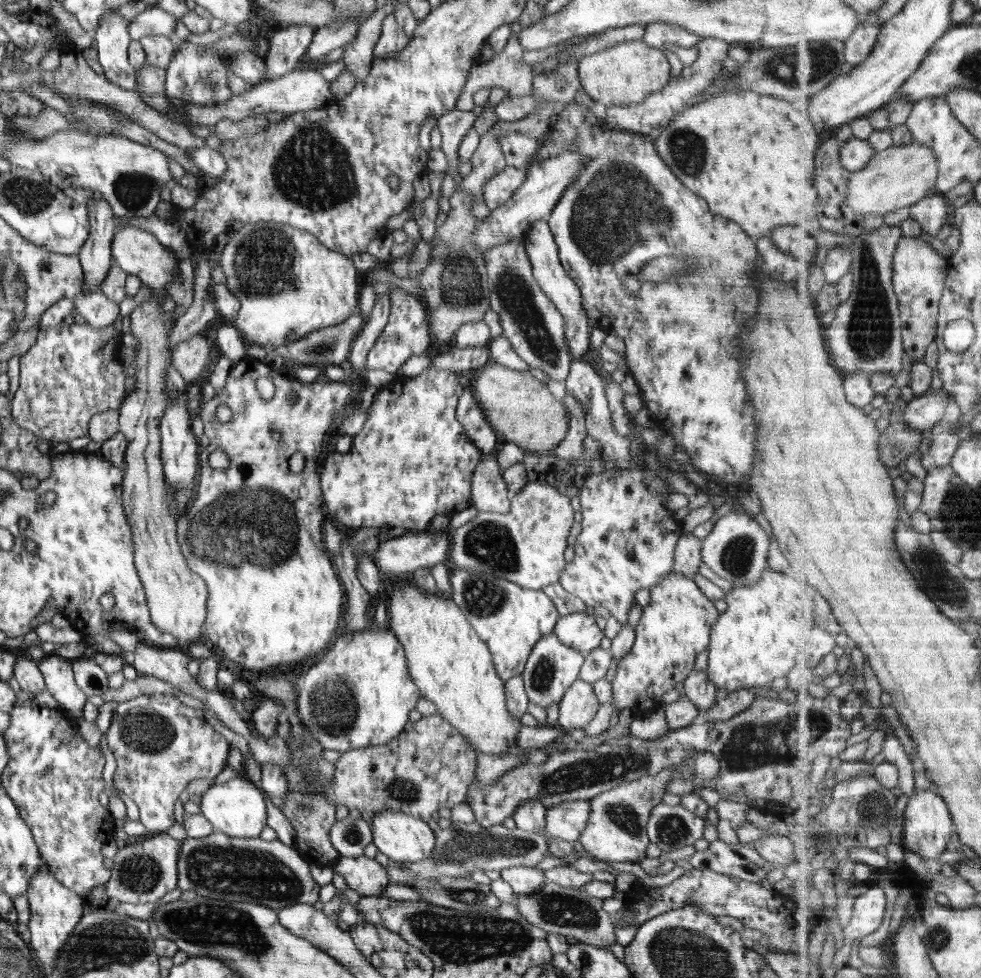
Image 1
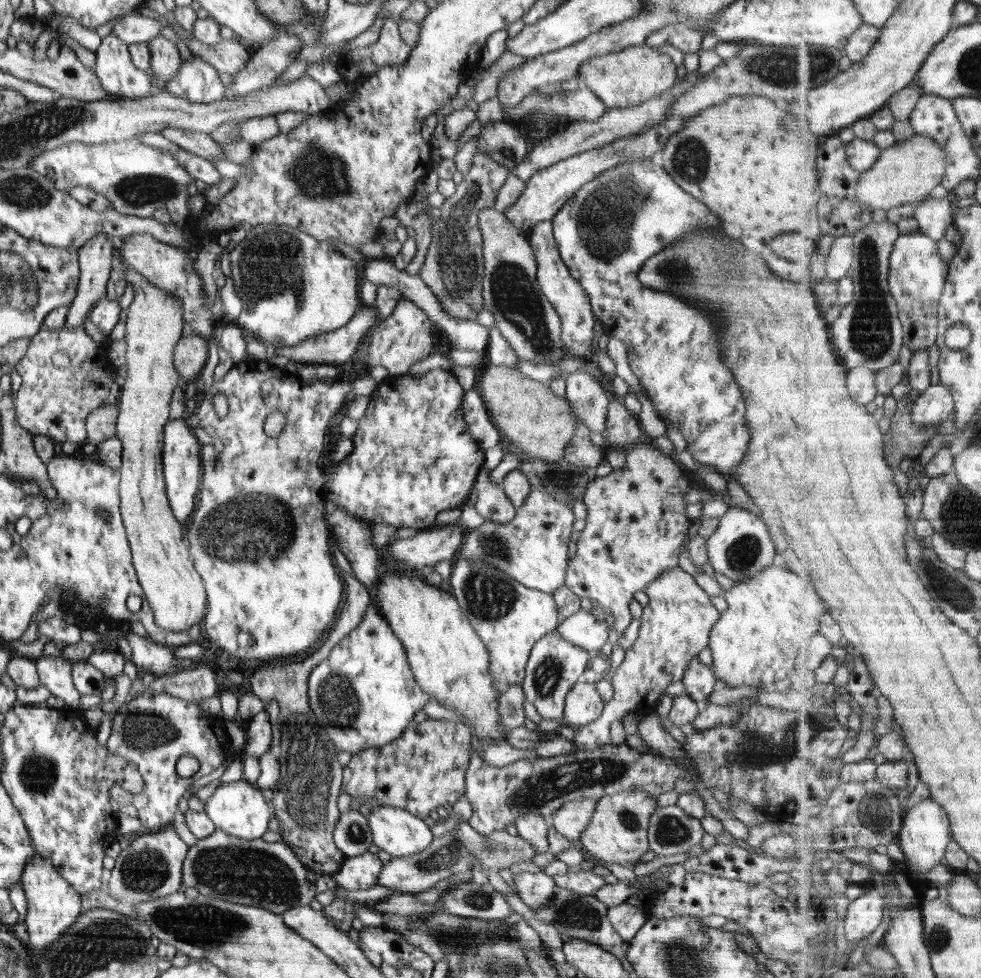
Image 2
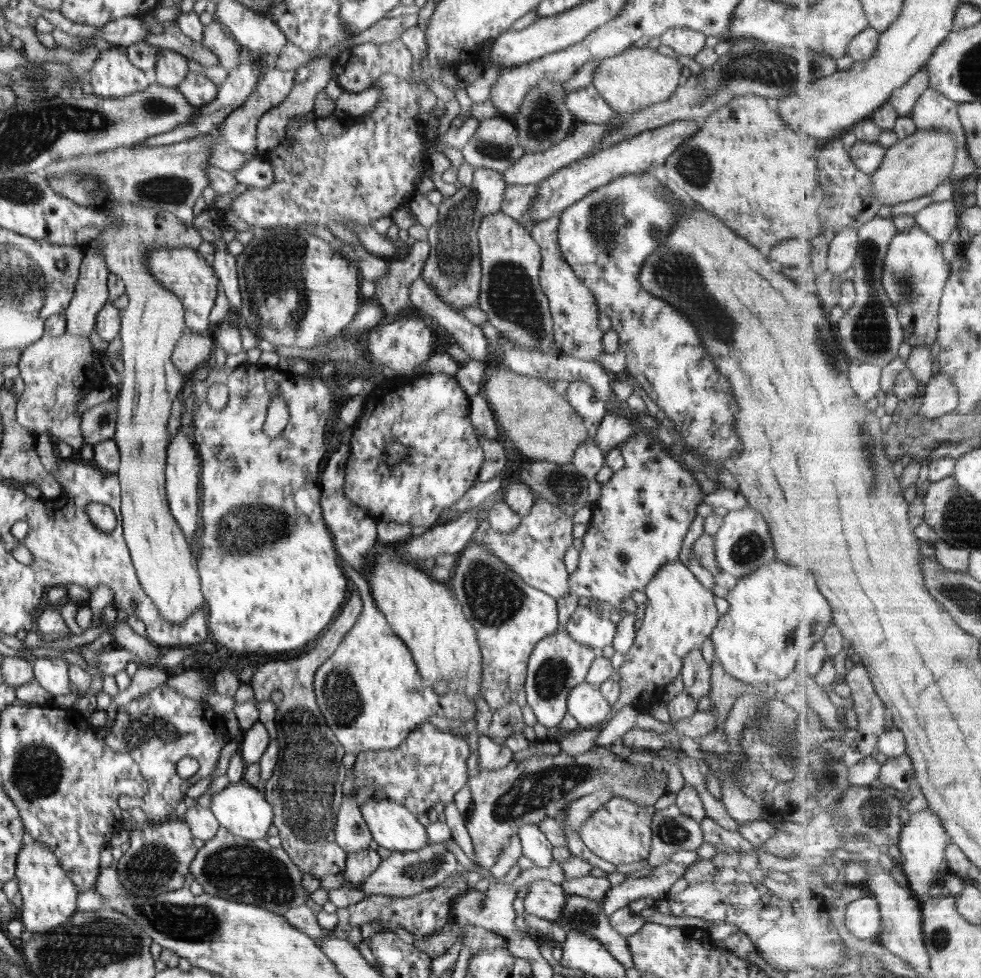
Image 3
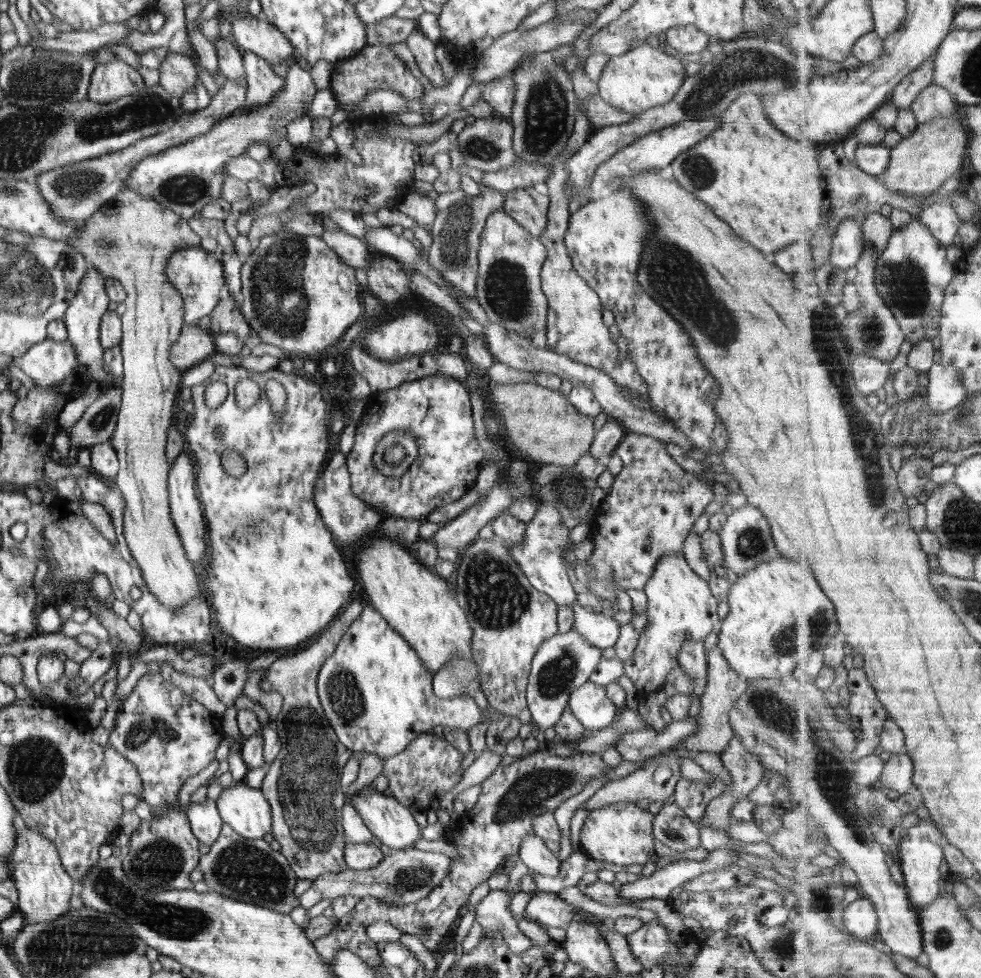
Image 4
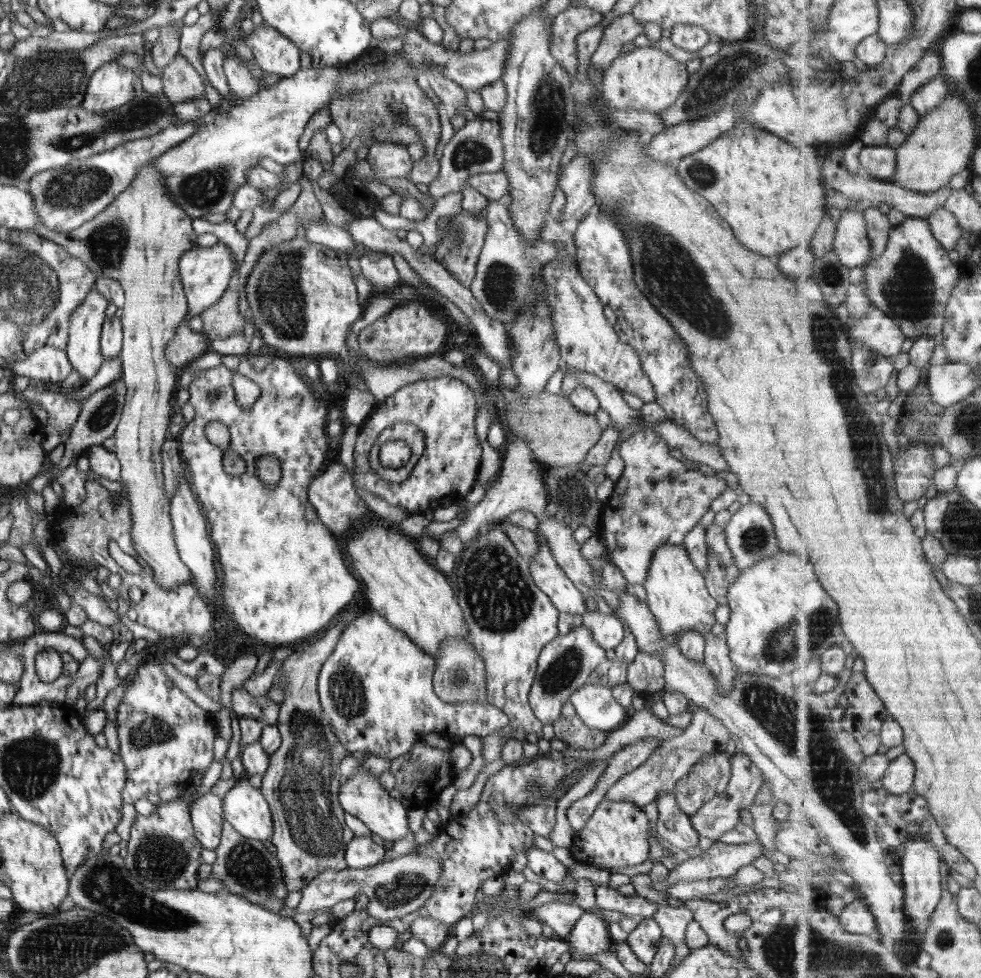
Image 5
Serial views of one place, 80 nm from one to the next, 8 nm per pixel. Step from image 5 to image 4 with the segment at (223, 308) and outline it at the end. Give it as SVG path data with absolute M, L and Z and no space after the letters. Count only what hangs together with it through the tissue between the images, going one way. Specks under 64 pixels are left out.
M225 292L210 315L212 319L208 331L212 337L220 333L232 332L242 335L244 339L248 338L251 329L241 313L240 303L237 303L237 299L232 294Z

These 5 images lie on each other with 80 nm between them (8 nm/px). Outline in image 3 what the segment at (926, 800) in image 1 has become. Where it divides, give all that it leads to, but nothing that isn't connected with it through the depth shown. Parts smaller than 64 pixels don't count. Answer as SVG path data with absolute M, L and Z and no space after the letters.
M932 806L914 813L904 828L902 842L898 845L904 856L902 860L904 871L910 881L910 887L924 902L939 891L938 878L948 861L948 847L954 839L948 828L944 826L944 819Z

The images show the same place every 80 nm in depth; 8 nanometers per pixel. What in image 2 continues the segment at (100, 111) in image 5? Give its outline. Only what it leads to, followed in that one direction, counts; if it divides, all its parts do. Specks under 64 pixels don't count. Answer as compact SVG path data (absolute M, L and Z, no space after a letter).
M114 33L101 38L96 54L96 74L108 96L116 99L140 99L150 96L153 74L136 70L129 57L128 45Z

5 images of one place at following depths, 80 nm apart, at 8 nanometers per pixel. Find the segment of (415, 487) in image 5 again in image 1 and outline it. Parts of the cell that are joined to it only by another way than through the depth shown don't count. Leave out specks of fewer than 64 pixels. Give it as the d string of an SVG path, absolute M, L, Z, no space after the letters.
M428 368L415 377L398 376L392 382L380 387L376 393L371 407L368 409L368 416L362 430L353 435L352 444L345 451L334 452L324 462L324 470L320 472L321 489L326 506L327 516L338 520L342 526L354 529L375 527L376 529L392 529L400 527L406 532L426 532L430 530L432 518L438 514L455 514L472 505L471 478L476 463L484 454L466 434L464 427L456 418L457 402L465 388L460 384L460 379L452 371L445 369L436 370Z

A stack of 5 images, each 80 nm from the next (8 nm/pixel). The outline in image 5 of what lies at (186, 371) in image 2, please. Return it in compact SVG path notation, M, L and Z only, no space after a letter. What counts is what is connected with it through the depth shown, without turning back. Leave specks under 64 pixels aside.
M183 322L176 329L176 335L172 336L172 340L166 345L165 357L180 371L208 351L207 336L202 332L195 332Z

